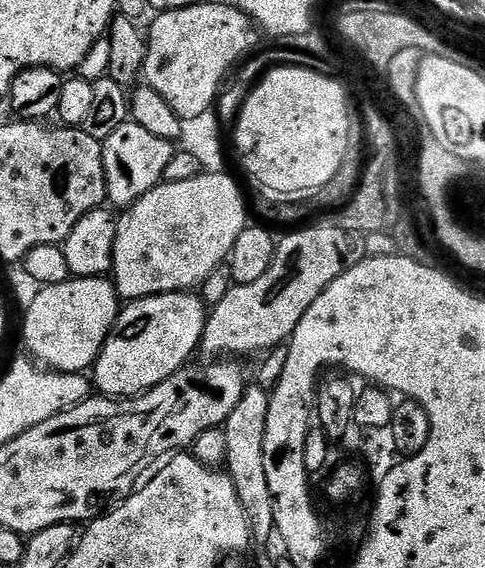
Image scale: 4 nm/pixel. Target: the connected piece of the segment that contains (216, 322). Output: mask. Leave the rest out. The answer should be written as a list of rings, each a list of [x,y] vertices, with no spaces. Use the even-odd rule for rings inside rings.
[[[332,224],[309,226],[287,233],[290,235],[283,242],[281,239],[277,243],[272,264],[268,272],[260,276],[260,280],[243,286],[231,285],[228,296],[224,296],[224,300],[220,300],[220,304],[216,304],[209,311],[206,327],[202,333],[201,353],[214,354],[210,356],[258,353],[261,355],[263,352],[273,350],[275,346],[283,345],[293,334],[296,324],[304,320],[304,312],[308,312],[308,308],[316,304],[316,296],[320,296],[320,292],[324,292],[324,288],[328,288],[328,284],[336,280],[336,276],[340,276],[349,266],[355,266],[359,262],[360,250],[358,254],[357,248],[354,247],[355,235],[349,230],[341,230]]]

